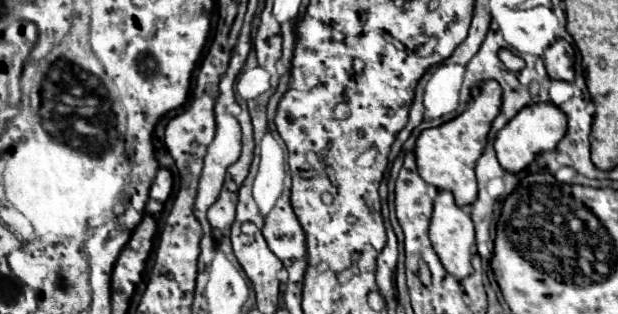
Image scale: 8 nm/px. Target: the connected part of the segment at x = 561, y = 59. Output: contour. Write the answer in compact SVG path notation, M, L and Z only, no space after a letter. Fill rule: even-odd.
M557 40L555 44L551 44L545 52L543 52L543 62L547 68L549 78L553 80L565 80L565 82L573 82L573 64L569 60L567 54L567 42L565 40Z

